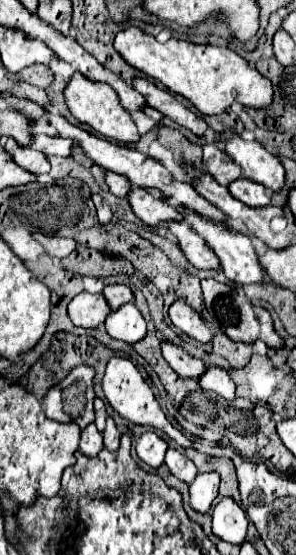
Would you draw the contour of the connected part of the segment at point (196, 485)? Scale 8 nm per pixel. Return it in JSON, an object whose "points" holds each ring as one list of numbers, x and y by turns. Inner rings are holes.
{"points":[[199,473,189,485,189,493,189,505,205,515,219,493,219,473]]}

